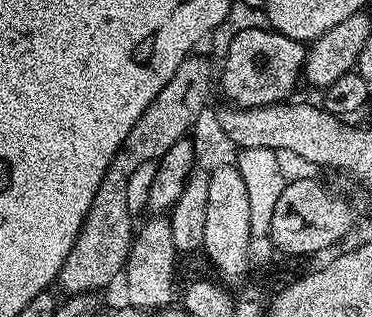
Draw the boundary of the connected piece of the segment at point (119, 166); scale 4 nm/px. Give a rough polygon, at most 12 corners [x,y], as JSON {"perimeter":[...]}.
{"perimeter":[[181,60],[97,188],[57,286],[103,292],[133,237],[129,178],[209,106],[210,60]]}

